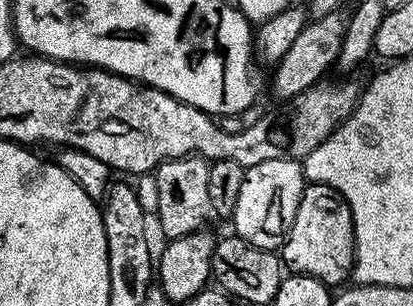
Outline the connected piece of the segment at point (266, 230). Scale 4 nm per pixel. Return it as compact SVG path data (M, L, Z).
M269 159L244 170L242 192L238 195L238 207L234 207L230 218L236 224L235 236L241 237L259 249L279 250L288 238L294 215L298 215L298 203L304 193L306 178L300 161Z

